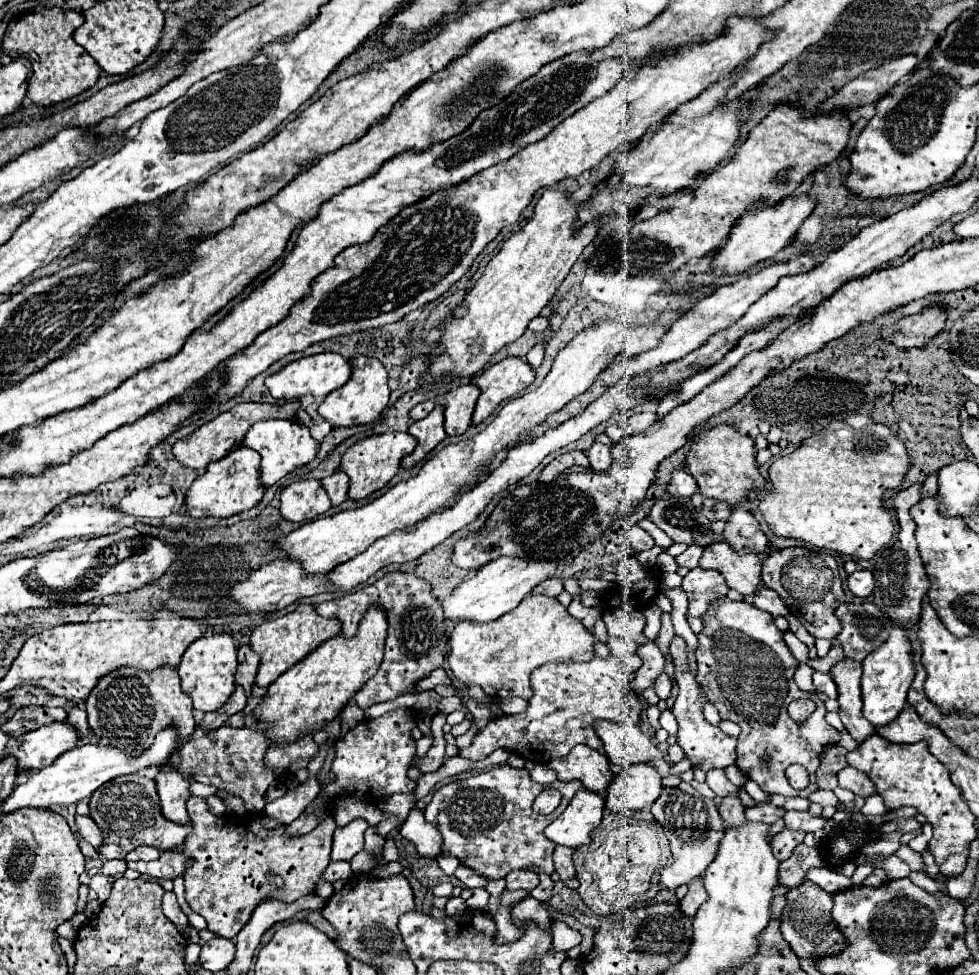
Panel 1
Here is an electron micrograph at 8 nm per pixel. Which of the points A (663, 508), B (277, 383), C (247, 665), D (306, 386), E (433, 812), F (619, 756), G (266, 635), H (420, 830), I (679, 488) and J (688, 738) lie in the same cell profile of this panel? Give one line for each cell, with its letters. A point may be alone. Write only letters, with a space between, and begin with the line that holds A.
A
B D
C
E
F
G
H
I
J

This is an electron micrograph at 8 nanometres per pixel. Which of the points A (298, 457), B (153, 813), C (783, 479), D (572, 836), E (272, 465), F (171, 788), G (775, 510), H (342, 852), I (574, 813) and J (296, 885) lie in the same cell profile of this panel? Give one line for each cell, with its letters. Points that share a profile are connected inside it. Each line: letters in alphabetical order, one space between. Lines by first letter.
A E
B
C G
D I
F
H
J

